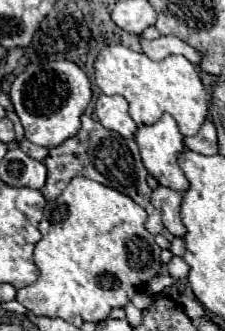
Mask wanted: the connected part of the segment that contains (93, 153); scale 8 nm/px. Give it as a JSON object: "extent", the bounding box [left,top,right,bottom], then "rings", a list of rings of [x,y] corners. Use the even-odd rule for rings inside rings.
{"extent":[43,115,163,235],"rings":[[[83,115],[81,117],[81,129],[75,137],[69,137],[65,143],[61,143],[59,147],[49,149],[49,155],[45,159],[47,165],[47,183],[43,187],[43,195],[47,201],[53,201],[55,197],[59,197],[59,193],[67,187],[67,183],[71,181],[71,177],[75,175],[85,175],[91,177],[93,181],[99,181],[119,193],[129,195],[137,205],[141,205],[149,219],[145,223],[145,229],[151,235],[159,235],[163,231],[163,221],[161,221],[161,213],[151,205],[151,187],[147,185],[147,169],[141,163],[141,155],[139,155],[139,147],[133,139],[125,139],[119,133],[113,133],[109,129],[105,129],[101,123],[97,123],[95,119]]]}

